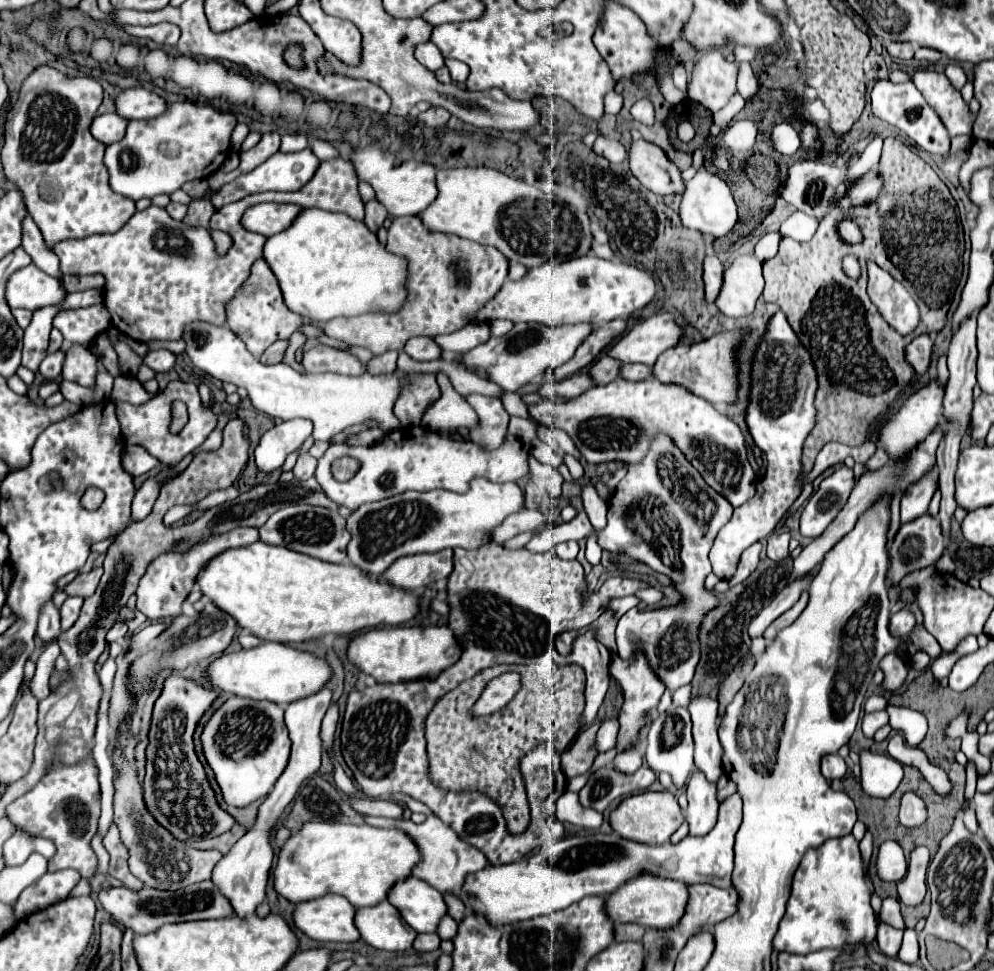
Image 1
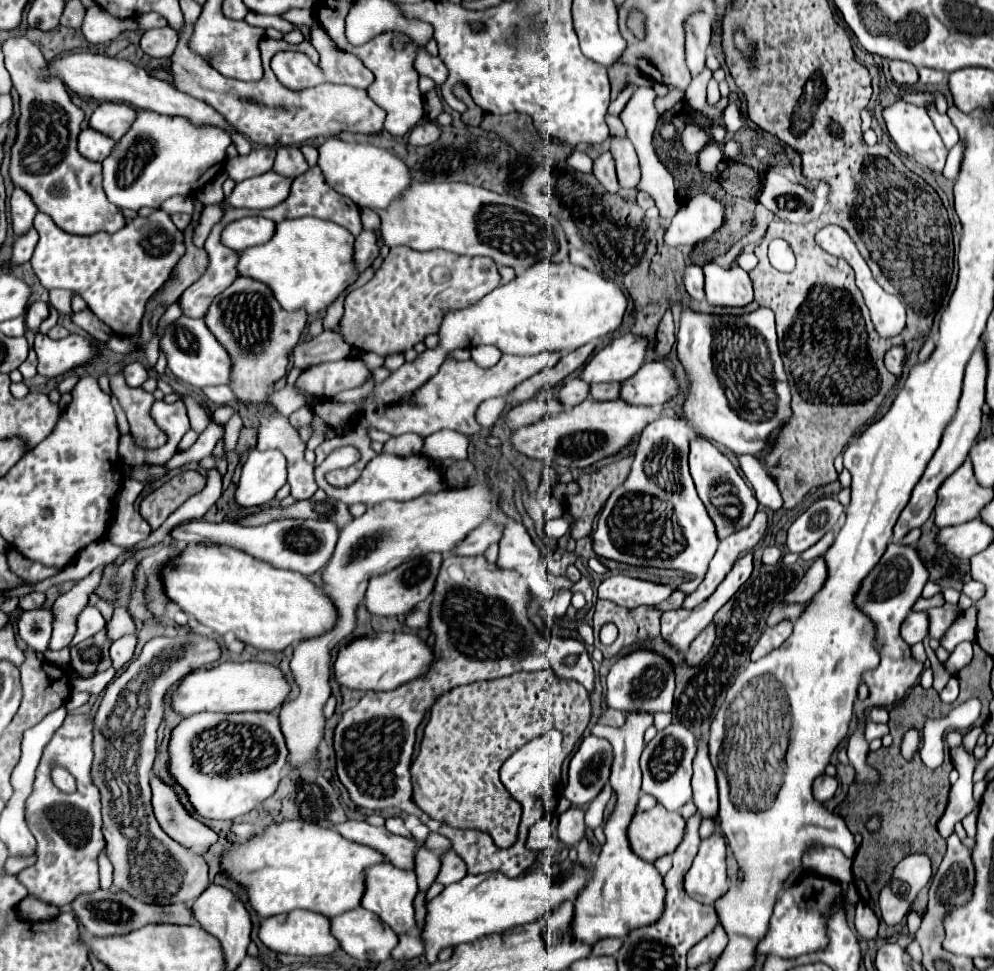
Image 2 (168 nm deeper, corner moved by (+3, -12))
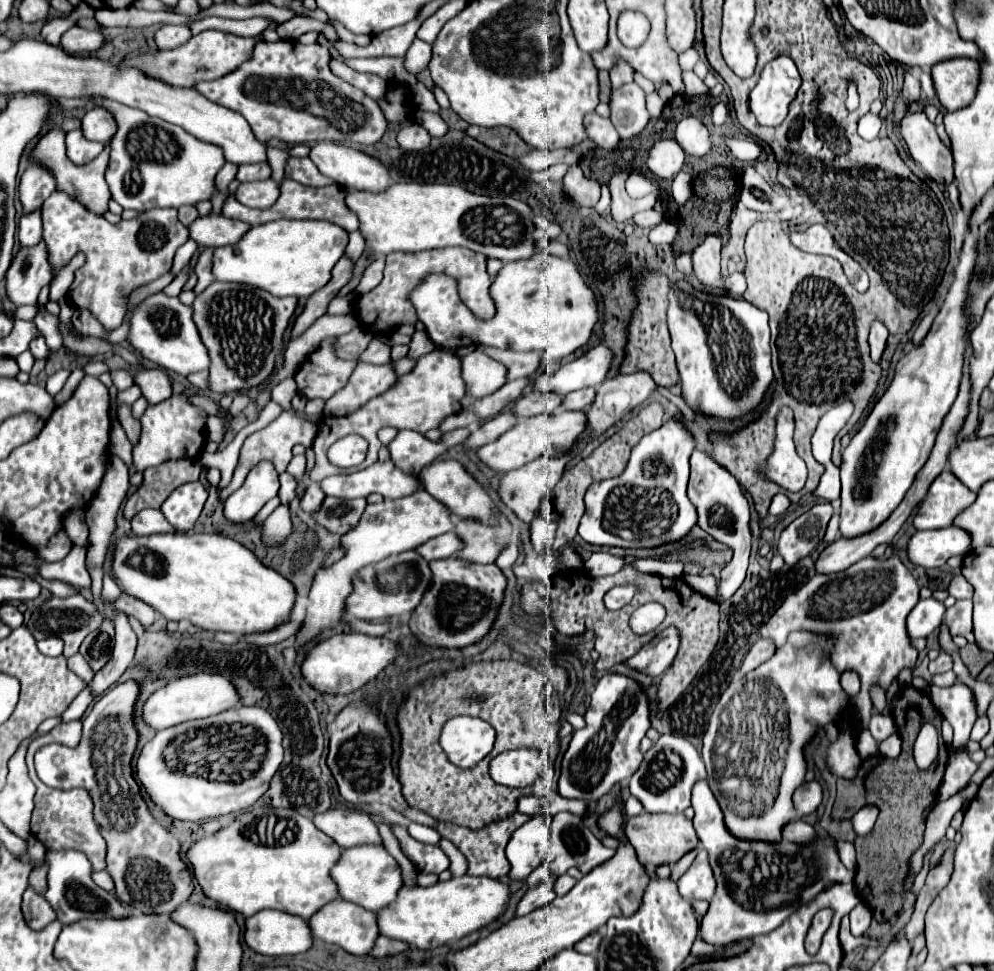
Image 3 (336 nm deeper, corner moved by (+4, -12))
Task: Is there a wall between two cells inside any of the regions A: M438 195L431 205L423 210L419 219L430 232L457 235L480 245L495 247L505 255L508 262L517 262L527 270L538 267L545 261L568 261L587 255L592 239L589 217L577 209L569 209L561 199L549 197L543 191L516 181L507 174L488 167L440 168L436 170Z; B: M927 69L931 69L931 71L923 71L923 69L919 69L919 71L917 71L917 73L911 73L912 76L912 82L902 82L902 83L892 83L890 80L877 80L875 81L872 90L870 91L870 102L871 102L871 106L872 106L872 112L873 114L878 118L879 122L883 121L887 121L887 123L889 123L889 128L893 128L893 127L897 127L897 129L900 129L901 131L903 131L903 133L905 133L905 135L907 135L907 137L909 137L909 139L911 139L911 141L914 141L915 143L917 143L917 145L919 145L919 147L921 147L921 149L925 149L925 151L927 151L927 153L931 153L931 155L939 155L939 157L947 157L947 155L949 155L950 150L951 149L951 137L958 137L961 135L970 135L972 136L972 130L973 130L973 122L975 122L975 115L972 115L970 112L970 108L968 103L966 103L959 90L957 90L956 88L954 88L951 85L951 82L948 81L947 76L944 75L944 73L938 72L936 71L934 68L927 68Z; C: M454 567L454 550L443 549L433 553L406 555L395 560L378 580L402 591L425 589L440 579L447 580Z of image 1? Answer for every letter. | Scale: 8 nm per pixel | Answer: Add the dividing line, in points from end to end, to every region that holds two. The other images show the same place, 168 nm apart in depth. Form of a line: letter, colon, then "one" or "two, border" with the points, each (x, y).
A: one
B: two, border (912, 81), (922, 96), (934, 108), (950, 137)
C: one

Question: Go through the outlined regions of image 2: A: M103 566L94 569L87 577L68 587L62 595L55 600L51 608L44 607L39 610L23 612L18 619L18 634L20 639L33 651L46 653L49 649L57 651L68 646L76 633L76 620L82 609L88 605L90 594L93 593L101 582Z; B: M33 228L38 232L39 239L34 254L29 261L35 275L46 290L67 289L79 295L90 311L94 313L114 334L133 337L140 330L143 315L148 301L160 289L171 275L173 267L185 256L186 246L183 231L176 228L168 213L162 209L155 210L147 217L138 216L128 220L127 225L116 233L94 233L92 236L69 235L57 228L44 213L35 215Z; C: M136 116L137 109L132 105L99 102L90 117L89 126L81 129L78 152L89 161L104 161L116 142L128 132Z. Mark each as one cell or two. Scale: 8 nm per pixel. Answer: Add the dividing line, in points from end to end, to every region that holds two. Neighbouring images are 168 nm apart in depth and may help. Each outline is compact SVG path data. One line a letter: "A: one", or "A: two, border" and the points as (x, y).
A: two, border (51, 608), (52, 619), (51, 633), (48, 641), (49, 648)
B: one
C: two, border (89, 126), (103, 134), (116, 141)

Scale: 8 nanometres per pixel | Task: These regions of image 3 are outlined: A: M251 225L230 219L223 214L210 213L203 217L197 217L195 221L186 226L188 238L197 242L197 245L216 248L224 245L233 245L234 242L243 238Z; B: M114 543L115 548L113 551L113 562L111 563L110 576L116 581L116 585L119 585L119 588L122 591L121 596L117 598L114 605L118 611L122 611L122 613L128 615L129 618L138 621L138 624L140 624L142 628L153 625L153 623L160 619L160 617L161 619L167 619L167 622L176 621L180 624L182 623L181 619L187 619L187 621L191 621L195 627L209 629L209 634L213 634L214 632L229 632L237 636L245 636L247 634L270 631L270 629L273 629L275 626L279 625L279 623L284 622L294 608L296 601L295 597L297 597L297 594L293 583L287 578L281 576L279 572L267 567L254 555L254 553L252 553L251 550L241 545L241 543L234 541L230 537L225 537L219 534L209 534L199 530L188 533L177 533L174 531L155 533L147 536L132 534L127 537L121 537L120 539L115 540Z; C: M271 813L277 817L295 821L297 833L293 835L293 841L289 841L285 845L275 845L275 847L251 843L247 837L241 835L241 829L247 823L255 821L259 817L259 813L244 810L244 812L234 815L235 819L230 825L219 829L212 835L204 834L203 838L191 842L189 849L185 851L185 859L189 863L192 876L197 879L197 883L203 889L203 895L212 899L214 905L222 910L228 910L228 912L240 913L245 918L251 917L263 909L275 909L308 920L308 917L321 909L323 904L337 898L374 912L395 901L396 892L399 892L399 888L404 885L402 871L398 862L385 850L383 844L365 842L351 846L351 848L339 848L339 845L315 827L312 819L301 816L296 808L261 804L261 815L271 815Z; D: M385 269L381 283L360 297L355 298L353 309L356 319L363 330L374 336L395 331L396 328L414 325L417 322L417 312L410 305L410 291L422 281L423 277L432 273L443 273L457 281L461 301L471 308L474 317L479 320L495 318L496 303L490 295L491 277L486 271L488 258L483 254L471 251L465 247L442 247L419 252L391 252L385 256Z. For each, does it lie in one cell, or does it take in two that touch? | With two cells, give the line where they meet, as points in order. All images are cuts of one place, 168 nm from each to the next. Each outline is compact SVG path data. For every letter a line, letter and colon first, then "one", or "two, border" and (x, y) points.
A: one
B: two, border (122, 593), (124, 592), (148, 604), (159, 617)
C: two, border (341, 848), (329, 872), (339, 897)
D: one

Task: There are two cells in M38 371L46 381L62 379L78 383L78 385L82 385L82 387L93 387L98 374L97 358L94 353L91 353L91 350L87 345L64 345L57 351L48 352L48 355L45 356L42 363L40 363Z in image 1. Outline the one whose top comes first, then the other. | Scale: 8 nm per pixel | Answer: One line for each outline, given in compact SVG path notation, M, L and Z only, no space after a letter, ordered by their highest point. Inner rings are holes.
M84 344L67 345L62 380L72 381L82 387L93 387L98 374L97 358Z
M67 345L61 346L59 350L48 352L40 363L39 372L46 381L61 380L62 369L66 359Z

